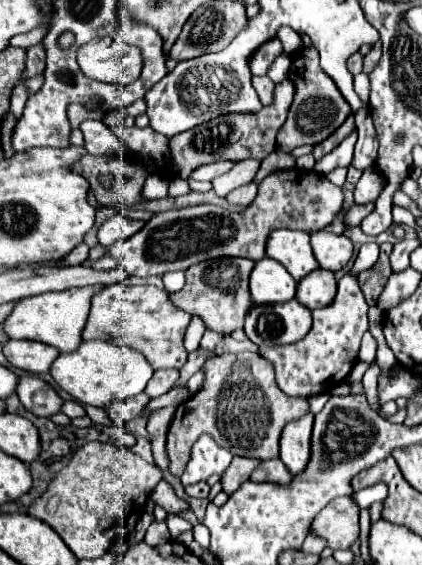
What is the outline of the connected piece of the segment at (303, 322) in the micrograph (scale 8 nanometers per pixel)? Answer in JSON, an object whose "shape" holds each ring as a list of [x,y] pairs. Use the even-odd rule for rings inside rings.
{"shape":[[[296,298],[278,304],[254,304],[244,318],[244,332],[258,346],[298,342],[310,326],[312,314]]]}

